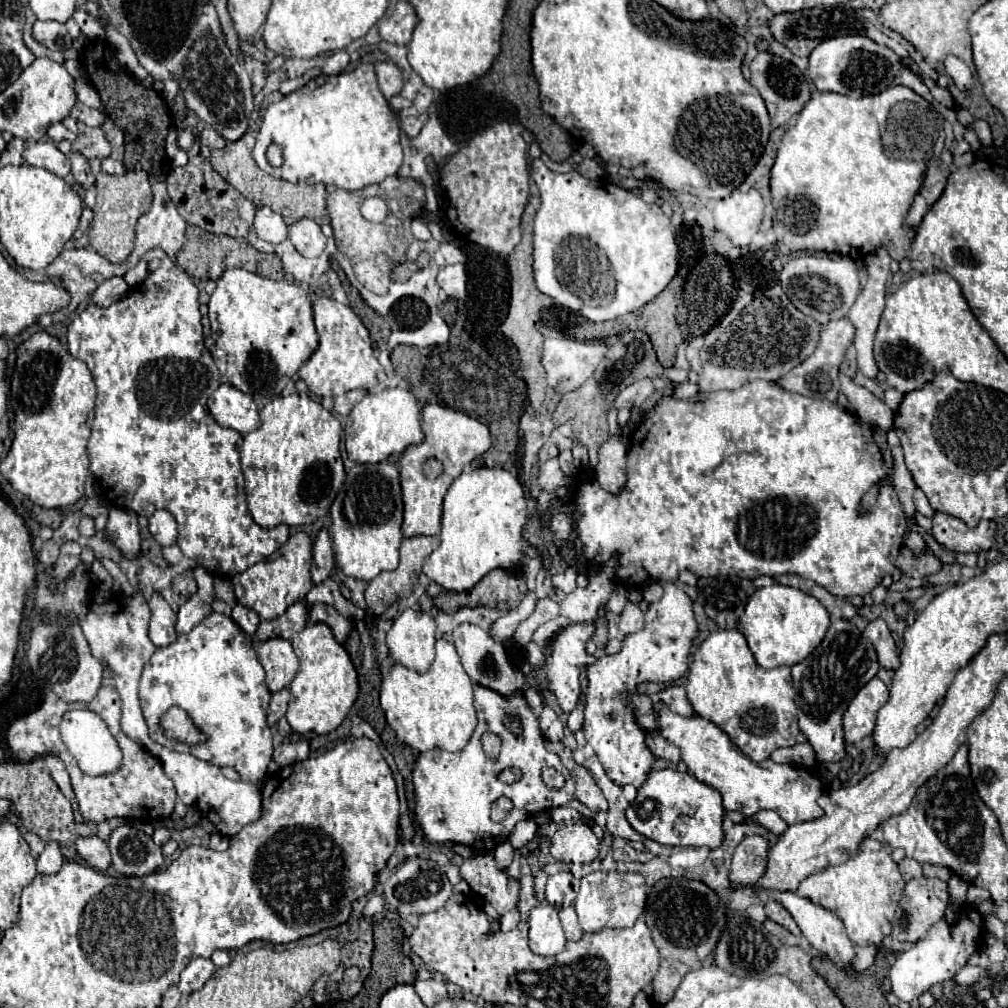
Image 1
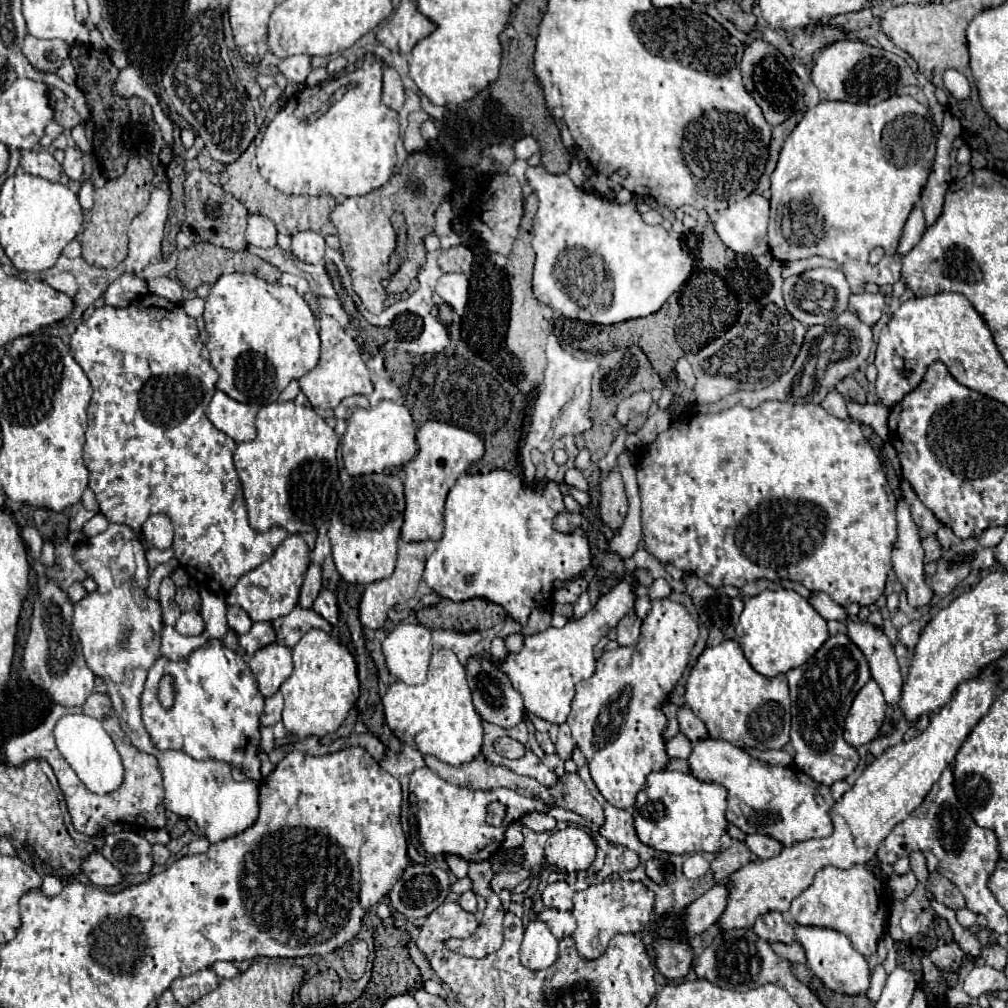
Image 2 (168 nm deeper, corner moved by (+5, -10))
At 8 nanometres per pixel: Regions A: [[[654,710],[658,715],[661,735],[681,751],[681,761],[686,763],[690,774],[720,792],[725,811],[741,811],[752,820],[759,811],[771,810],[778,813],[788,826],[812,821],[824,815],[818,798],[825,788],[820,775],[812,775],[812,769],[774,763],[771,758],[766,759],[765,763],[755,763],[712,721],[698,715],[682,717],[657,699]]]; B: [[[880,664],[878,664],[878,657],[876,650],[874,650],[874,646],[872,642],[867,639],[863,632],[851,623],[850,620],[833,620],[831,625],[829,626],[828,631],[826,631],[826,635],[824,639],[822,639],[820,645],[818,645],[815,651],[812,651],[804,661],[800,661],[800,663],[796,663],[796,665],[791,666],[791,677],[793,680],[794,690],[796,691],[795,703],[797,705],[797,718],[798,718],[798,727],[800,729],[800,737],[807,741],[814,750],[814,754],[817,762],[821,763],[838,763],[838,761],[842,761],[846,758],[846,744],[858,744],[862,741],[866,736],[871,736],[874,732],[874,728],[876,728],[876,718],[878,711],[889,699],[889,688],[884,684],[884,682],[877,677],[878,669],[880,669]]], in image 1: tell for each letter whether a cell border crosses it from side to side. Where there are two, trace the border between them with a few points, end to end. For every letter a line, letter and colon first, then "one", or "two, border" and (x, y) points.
A: one
B: two, border (875, 676), (851, 699), (842, 715), (844, 739), (847, 742)

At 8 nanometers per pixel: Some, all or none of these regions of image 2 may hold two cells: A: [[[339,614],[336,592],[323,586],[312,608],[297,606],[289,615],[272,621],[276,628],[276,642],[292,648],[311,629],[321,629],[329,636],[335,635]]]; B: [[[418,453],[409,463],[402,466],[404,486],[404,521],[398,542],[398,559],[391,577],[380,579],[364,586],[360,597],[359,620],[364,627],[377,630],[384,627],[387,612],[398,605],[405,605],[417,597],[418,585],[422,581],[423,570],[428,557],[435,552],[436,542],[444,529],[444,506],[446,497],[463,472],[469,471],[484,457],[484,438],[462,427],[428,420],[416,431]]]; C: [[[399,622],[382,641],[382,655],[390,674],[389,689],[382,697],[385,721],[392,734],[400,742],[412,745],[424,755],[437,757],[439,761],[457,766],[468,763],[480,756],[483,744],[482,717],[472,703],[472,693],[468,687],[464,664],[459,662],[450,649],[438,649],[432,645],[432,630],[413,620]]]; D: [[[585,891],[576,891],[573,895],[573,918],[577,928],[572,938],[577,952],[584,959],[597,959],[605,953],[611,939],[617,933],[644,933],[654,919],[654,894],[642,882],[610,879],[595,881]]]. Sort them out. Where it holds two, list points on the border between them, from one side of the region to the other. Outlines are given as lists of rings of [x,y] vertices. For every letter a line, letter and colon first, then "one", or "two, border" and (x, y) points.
A: two, border (311, 608), (323, 616), (335, 628)
B: two, border (401, 541), (433, 540), (435, 542)
C: two, border (435, 649), (431, 653), (424, 682), (413, 685), (406, 684), (398, 679), (393, 681)
D: one

